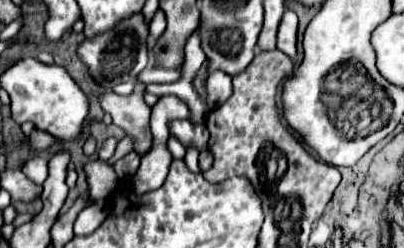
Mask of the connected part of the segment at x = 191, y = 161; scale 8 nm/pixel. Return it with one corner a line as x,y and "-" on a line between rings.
188,147
186,149
186,155
184,161
190,171
194,173
201,173
200,168
198,167
198,156
199,151
194,147

